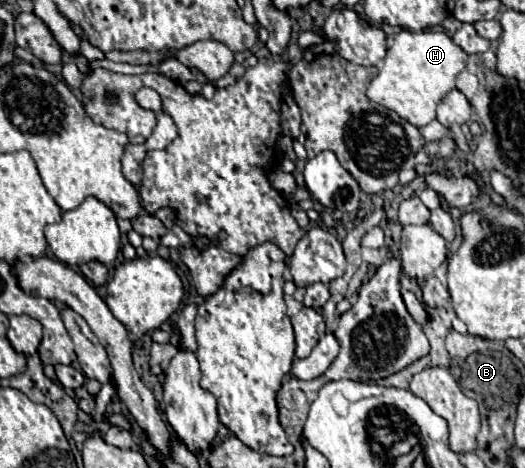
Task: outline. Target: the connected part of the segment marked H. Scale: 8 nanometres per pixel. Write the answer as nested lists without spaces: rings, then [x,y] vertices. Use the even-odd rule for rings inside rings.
[[[401,30],[393,36],[393,46],[387,50],[379,74],[371,80],[367,96],[417,128],[425,126],[435,120],[437,102],[455,88],[455,78],[465,68],[465,62],[467,54],[445,32]]]

